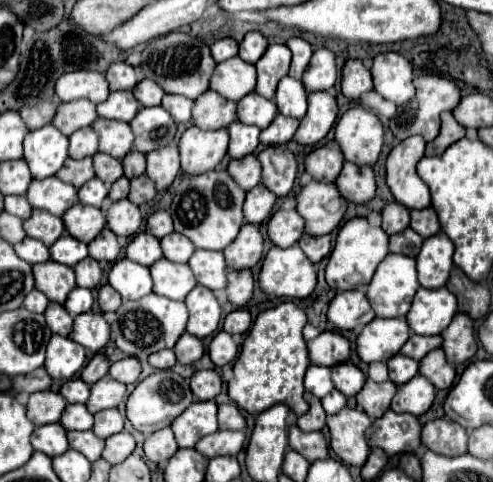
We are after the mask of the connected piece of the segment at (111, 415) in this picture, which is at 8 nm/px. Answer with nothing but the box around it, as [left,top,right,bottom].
[93,408,123,438]

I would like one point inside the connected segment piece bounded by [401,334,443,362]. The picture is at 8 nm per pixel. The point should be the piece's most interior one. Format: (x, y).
(417, 346)

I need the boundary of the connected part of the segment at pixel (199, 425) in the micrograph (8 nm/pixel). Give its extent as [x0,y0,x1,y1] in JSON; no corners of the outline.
[171,400,217,448]

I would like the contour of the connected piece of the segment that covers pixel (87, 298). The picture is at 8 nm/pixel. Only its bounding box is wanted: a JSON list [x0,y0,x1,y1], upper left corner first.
[65,286,93,318]

